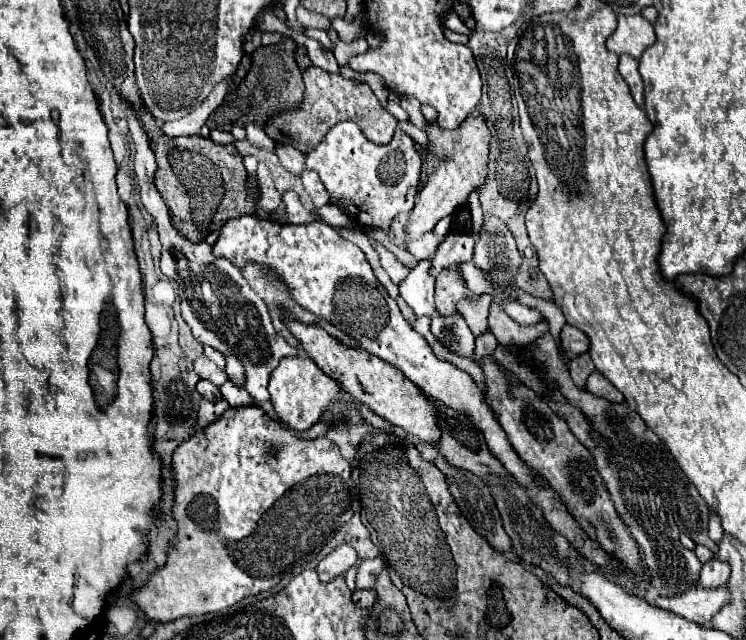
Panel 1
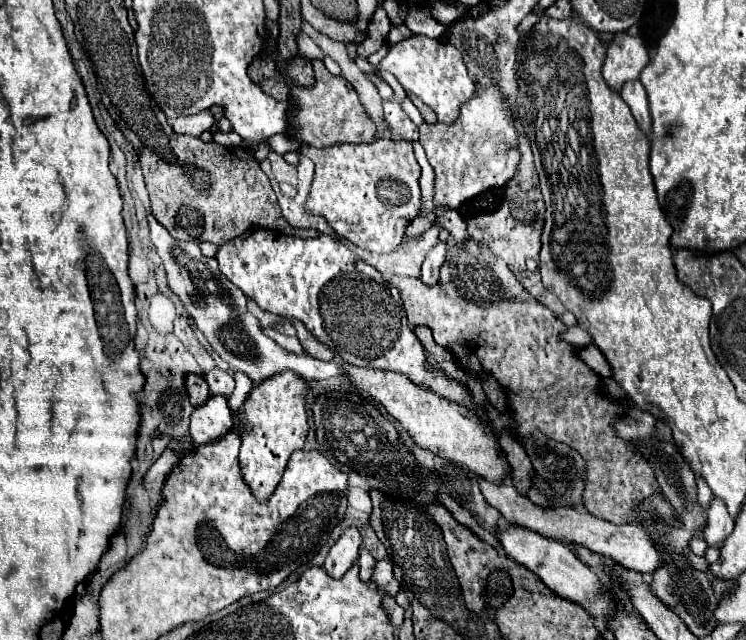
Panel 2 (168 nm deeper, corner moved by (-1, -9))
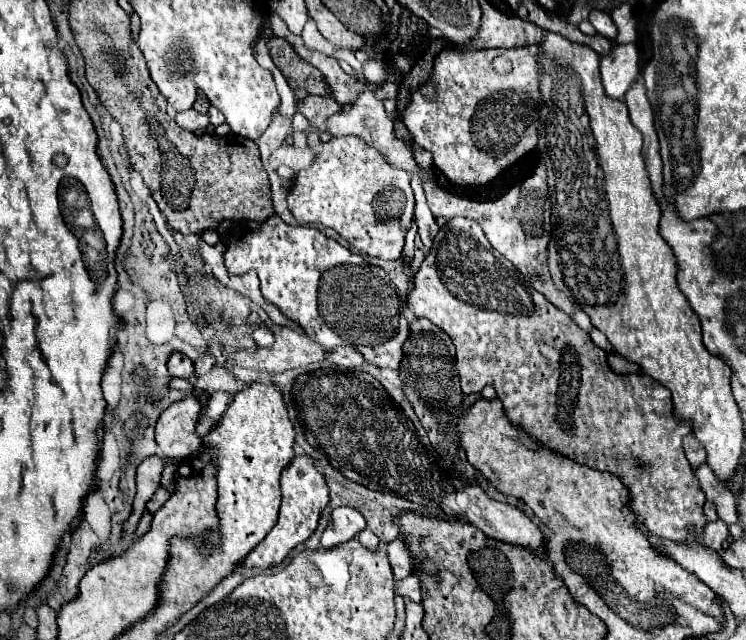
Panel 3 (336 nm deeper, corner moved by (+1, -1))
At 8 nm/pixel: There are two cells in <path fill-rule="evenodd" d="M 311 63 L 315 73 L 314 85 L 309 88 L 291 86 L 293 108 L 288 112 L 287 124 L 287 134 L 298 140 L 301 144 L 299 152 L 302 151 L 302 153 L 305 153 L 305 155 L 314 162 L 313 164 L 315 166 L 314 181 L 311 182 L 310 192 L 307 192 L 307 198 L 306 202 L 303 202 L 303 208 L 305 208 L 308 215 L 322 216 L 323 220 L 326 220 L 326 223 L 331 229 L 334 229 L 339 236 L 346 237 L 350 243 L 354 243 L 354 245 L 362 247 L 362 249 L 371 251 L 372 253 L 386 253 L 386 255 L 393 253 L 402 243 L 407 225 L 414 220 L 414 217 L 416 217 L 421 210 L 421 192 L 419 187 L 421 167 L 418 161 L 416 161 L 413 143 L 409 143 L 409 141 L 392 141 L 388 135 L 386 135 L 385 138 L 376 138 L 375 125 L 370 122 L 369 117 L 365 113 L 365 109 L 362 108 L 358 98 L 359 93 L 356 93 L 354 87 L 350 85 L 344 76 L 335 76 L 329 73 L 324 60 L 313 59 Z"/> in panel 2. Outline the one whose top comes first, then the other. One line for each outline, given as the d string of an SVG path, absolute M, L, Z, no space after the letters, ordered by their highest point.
M311 60L315 73L312 87L291 86L293 108L289 110L287 134L299 141L318 148L332 147L337 143L363 143L377 140L375 125L362 108L358 94L344 76L328 72L324 60Z
M388 135L374 142L337 143L332 147L318 148L301 145L299 152L305 153L315 166L310 192L307 192L303 208L308 215L322 216L331 229L350 243L372 253L393 253L402 243L405 229L421 210L419 179L421 167L409 141L392 141Z

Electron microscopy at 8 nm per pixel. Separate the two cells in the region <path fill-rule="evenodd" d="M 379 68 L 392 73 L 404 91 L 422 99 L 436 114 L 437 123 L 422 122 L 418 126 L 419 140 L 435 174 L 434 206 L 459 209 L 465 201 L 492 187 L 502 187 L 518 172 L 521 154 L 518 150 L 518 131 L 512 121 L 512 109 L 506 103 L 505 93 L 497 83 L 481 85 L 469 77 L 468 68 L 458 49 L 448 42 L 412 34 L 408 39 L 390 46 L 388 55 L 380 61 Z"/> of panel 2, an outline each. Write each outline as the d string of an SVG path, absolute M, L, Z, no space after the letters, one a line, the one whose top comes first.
M412 34L408 39L391 45L379 68L392 73L404 91L422 99L442 123L456 121L460 105L474 95L474 80L469 77L461 52L448 42L440 43L438 39L424 35Z
M475 81L474 95L471 99L460 105L459 115L456 121L451 124L426 123L422 122L418 126L419 140L424 148L425 155L431 169L435 174L434 206L443 208L459 209L465 201L472 200L478 193L488 191L492 187L502 187L504 183L510 181L518 172L521 154L518 150L518 131L512 121L512 109L506 103L505 93L500 90L497 83L491 85L481 85Z

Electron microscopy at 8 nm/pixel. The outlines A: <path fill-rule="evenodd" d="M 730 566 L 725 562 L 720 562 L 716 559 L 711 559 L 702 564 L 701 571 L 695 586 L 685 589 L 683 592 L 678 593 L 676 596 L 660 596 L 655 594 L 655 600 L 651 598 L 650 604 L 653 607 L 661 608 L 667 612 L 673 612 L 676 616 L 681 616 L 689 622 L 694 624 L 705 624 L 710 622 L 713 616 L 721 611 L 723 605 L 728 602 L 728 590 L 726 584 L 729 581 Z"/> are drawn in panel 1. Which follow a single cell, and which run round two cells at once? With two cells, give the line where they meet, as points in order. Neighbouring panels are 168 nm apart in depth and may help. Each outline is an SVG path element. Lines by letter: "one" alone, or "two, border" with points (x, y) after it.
A: two, border (695, 586), (704, 588), (725, 587)

